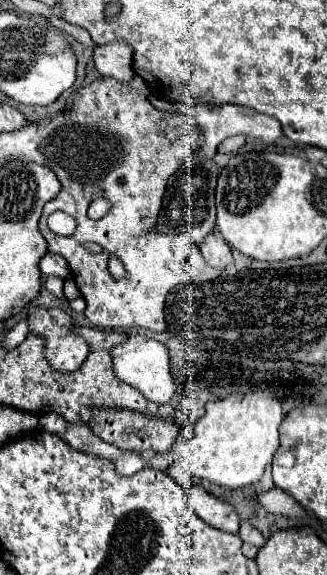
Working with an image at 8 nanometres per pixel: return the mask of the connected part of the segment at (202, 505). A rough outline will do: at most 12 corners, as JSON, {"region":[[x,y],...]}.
{"region":[[201,485],[189,487],[189,505],[205,523],[239,533],[233,505]]}

